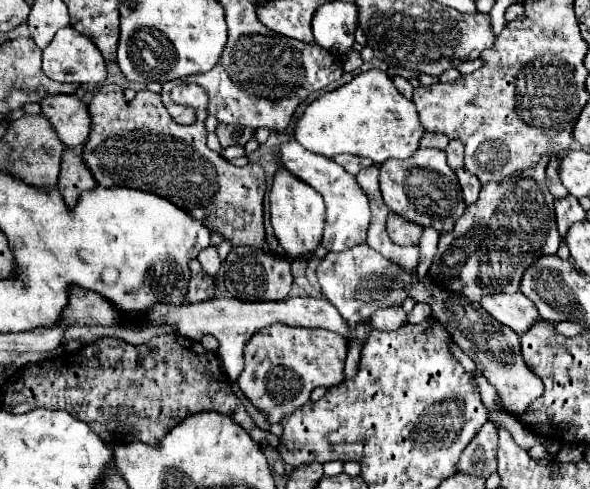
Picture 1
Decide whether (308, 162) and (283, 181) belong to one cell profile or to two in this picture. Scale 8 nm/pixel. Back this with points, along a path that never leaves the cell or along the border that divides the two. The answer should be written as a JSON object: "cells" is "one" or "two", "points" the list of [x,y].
{"cells":"two","points":[[279,163],[293,173],[293,175],[299,177],[301,181],[311,185],[315,191],[318,191],[323,196],[326,207],[326,219],[320,245]]}

